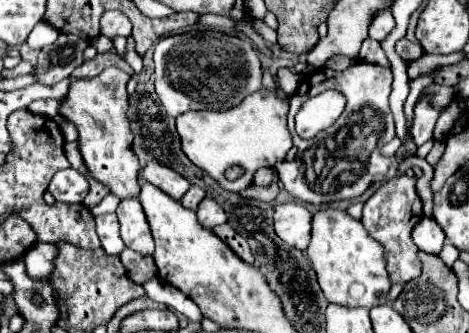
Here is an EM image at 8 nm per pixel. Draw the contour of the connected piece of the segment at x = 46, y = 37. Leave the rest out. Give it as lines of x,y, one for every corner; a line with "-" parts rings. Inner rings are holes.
43,21
35,25
35,29
29,33
29,39
27,43
33,47
33,49
41,49
43,45
49,45
49,43
55,43
55,39
59,37
59,31
51,29
49,25
45,25

